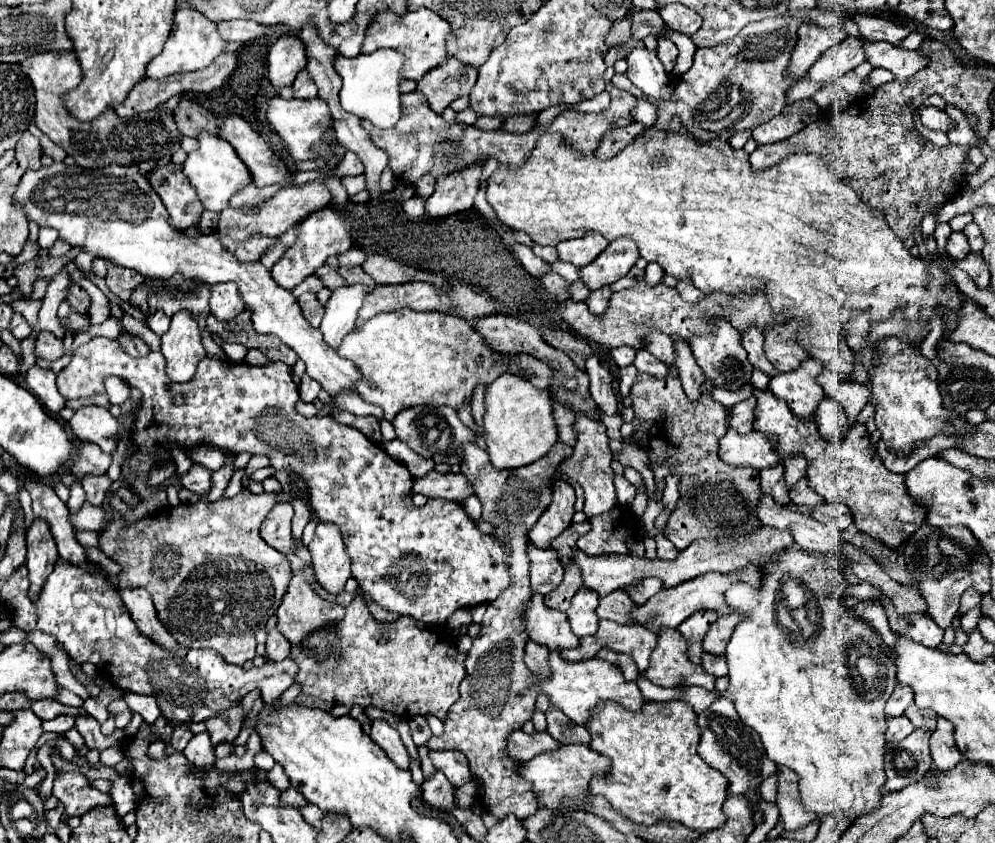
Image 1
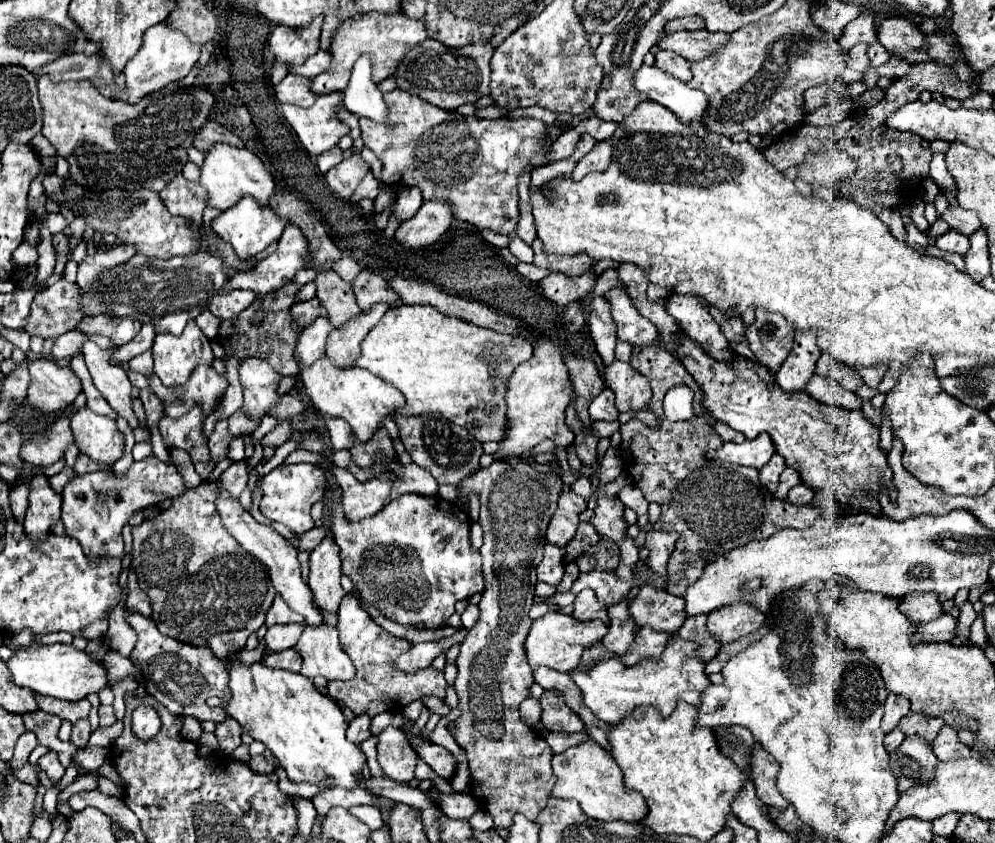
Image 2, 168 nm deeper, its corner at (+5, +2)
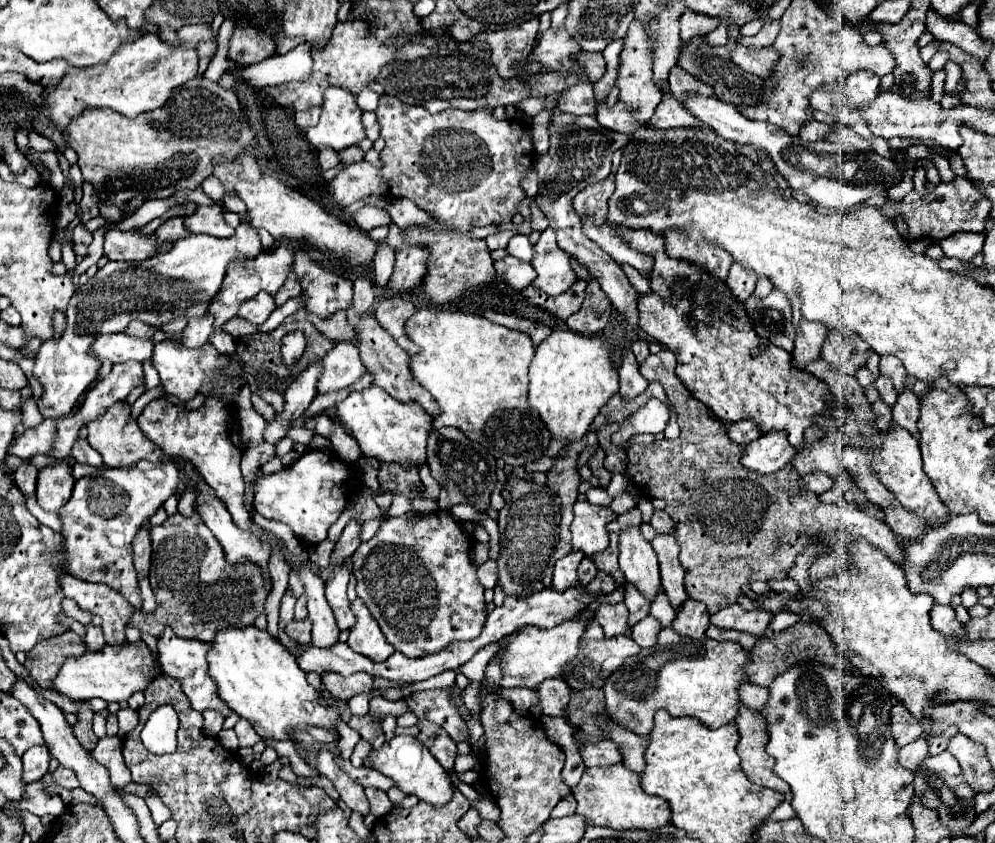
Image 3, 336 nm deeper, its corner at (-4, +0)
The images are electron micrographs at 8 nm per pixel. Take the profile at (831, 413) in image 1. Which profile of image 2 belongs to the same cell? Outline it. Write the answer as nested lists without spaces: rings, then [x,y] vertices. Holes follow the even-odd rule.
[[[817,374],[811,376],[811,382],[805,386],[805,390],[815,400],[821,400],[821,402],[827,402],[827,404],[849,408],[849,410],[858,410],[863,406],[861,398],[855,392],[843,390],[841,384],[837,384],[835,380],[825,380],[823,376],[817,376]]]

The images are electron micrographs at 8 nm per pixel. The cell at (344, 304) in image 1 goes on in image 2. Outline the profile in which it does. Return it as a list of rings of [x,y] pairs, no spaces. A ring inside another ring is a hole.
[[[317,318],[311,326],[305,328],[305,332],[301,332],[295,350],[295,362],[299,366],[299,372],[301,368],[305,368],[305,364],[311,364],[313,360],[325,356],[325,340],[331,330],[333,326],[329,318]]]

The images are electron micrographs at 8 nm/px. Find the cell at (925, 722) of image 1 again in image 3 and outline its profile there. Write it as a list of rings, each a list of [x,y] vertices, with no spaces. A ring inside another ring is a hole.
[[[948,726],[944,732],[940,732],[940,734],[924,734],[924,738],[926,738],[926,742],[928,742],[928,748],[930,748],[930,754],[934,756],[934,754],[940,754],[940,752],[944,752],[946,748],[948,748],[948,742],[950,742],[950,738],[954,736],[958,732],[958,728],[956,726]]]

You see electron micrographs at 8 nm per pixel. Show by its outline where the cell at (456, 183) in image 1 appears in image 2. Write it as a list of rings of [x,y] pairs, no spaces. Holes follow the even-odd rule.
[[[425,200],[419,212],[395,230],[395,240],[407,250],[419,250],[431,246],[443,236],[445,230],[449,230],[451,220],[453,214],[449,204]]]

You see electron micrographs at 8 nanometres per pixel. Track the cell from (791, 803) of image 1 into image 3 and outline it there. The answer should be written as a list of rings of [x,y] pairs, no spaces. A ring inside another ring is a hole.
[[[742,708],[740,712],[736,718],[736,726],[740,732],[738,754],[742,758],[742,768],[744,768],[746,776],[754,784],[772,788],[772,790],[784,794],[786,800],[792,800],[790,786],[774,774],[776,760],[766,754],[768,734],[766,734],[766,728],[762,726],[762,718],[758,718],[752,710],[746,710],[746,708]]]

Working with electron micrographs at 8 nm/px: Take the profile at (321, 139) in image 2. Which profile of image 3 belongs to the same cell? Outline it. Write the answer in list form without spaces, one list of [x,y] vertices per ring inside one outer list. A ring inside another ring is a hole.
[[[330,86],[324,92],[322,116],[316,126],[308,128],[306,138],[314,148],[330,146],[340,152],[366,138],[360,116],[362,112],[356,106],[356,94]]]

